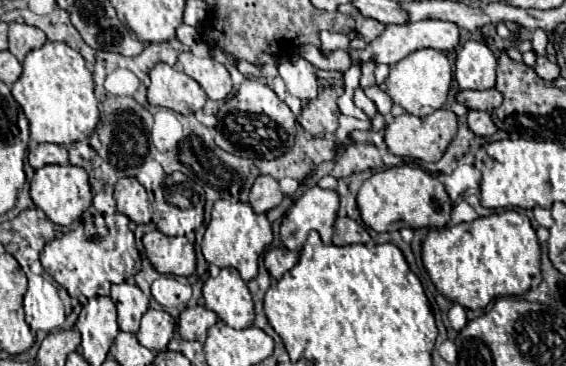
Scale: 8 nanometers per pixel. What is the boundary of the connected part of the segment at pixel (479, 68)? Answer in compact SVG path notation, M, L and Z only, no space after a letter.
M469 40L465 42L455 60L455 80L467 90L487 90L495 86L497 78L497 58L487 44Z

